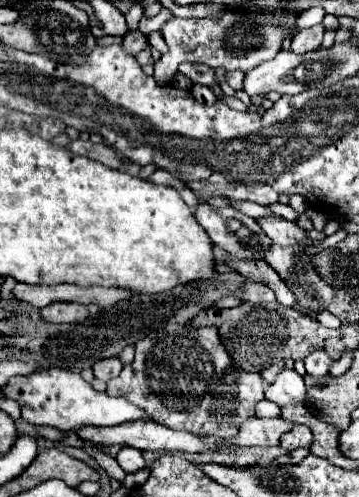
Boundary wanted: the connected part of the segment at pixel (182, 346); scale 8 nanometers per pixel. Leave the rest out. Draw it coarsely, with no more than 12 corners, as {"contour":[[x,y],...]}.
{"contour":[[171,325],[107,383],[153,421],[235,437],[267,381]]}

